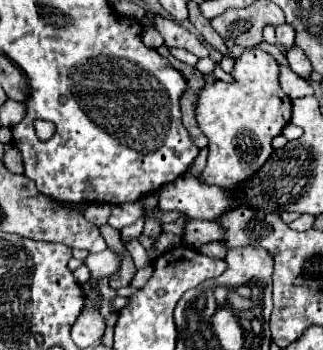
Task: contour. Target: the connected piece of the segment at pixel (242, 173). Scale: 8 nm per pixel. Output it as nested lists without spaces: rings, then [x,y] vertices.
[[[244,49],[230,75],[232,83],[206,83],[198,91],[194,109],[198,127],[208,137],[210,151],[202,179],[220,187],[236,187],[244,179],[250,179],[272,155],[272,139],[282,133],[292,115],[292,101],[278,83],[280,65],[264,49]]]

